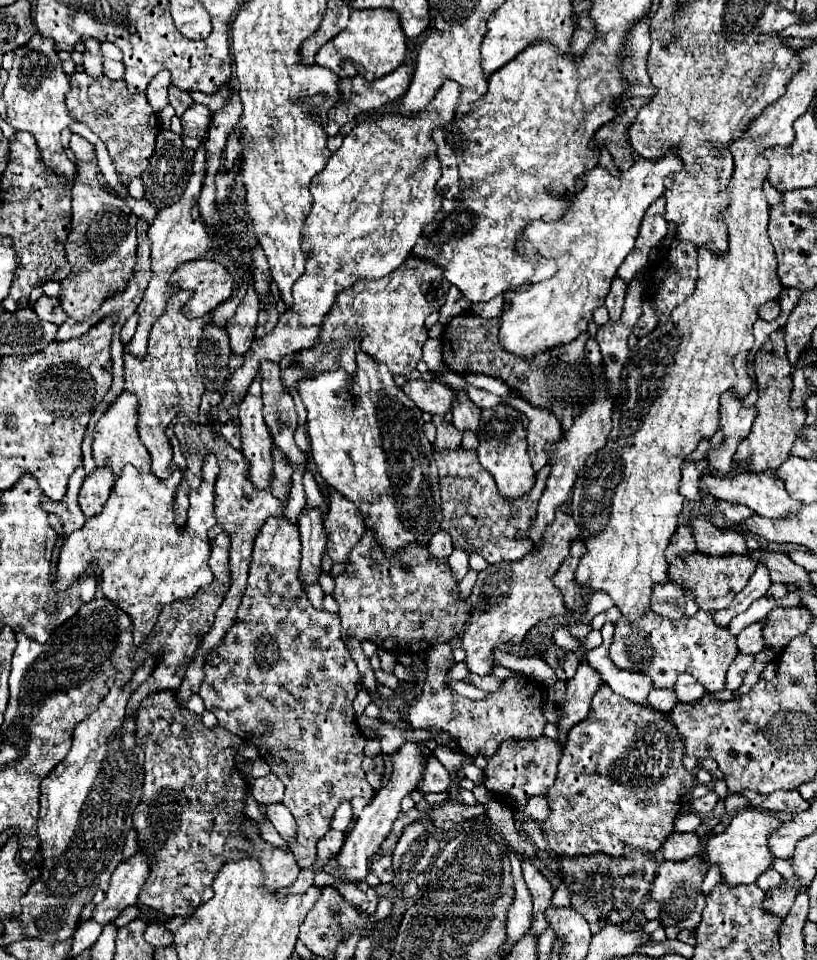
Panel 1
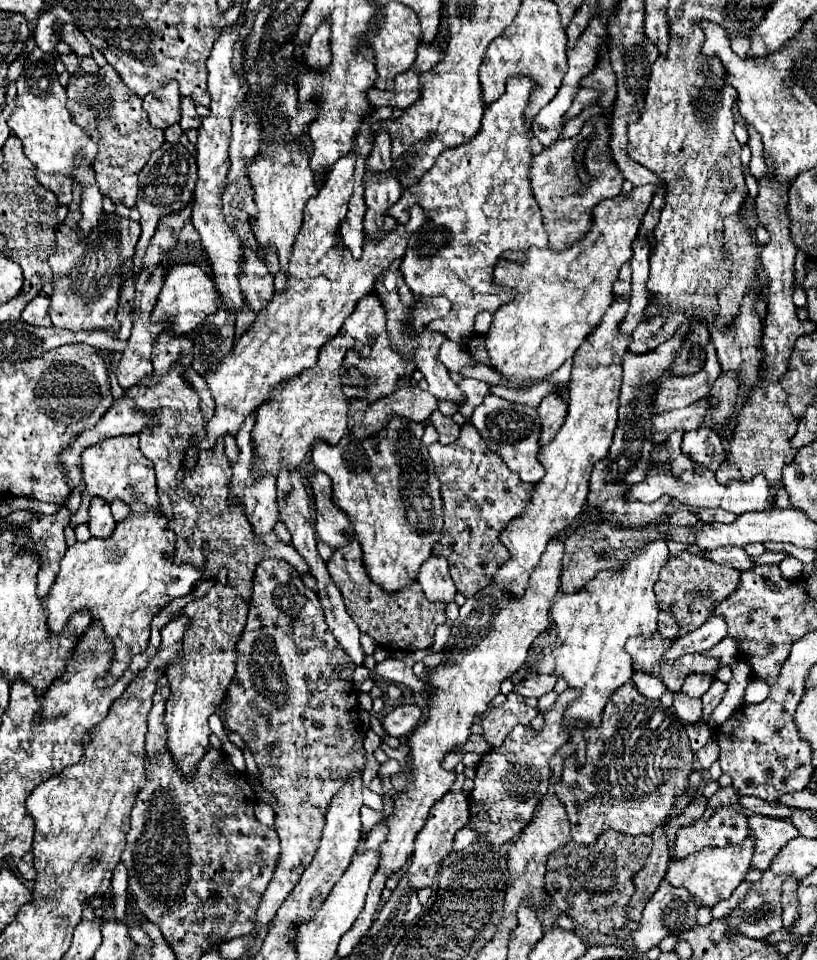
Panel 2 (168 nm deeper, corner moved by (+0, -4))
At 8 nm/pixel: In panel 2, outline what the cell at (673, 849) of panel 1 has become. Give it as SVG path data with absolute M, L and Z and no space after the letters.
M719 808L709 820L695 820L677 832L675 854L683 860L707 846L741 844L749 834L747 816L733 808Z

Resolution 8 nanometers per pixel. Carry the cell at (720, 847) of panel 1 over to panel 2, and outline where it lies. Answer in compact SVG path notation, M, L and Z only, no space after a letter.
M749 834L743 844L727 846L727 848L703 848L685 860L671 862L667 868L667 882L673 886L685 886L691 896L697 900L699 906L715 906L719 900L725 900L733 894L739 882L745 880L747 872L751 870L751 856L755 852L753 836Z

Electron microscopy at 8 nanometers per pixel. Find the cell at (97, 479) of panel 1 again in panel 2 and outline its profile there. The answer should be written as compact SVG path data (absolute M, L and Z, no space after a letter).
M95 496L95 500L91 500L87 524L89 524L89 530L93 536L97 536L97 538L111 536L111 532L115 530L115 520L113 520L109 504L105 500L99 500L97 496Z

